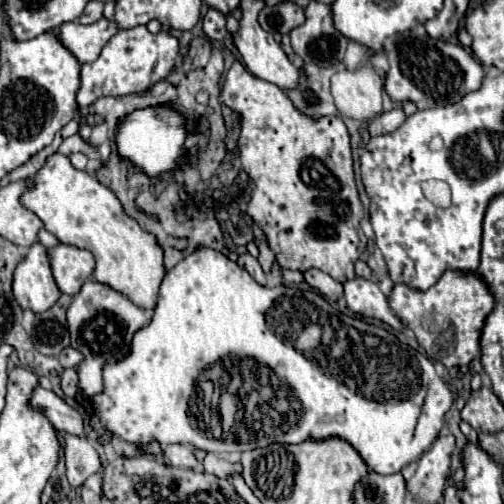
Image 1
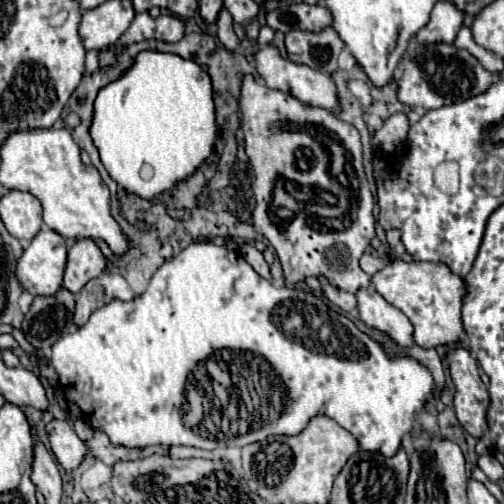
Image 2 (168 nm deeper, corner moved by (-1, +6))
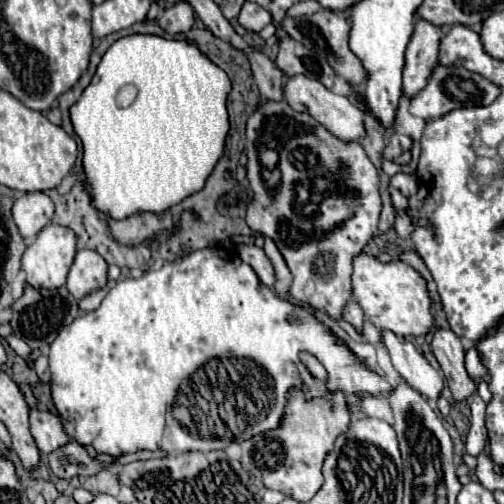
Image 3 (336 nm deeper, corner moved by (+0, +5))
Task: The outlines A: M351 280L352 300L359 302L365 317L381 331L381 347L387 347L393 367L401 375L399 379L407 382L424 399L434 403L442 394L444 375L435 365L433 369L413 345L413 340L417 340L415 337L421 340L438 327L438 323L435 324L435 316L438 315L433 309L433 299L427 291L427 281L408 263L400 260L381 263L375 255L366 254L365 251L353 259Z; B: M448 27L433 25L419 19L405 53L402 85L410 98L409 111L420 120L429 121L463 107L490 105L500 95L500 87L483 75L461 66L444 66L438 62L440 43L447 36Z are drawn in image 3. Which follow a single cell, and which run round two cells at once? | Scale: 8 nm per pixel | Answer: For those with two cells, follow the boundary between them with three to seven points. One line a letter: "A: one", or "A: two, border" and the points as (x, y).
A: two, border (379, 329), (389, 329), (397, 334), (413, 339)
B: two, border (438, 62), (428, 74), (423, 88), (410, 98)

